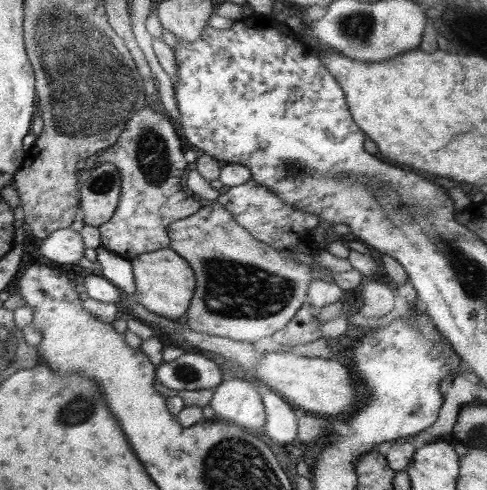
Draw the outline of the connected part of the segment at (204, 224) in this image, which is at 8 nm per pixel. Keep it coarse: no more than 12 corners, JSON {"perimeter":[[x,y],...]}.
{"perimeter":[[220,203],[167,226],[197,287],[188,329],[272,337],[307,302],[315,263],[256,240]]}

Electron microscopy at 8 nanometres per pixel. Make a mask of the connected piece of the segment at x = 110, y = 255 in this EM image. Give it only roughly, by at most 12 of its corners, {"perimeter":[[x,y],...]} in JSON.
{"perimeter":[[100,245],[102,277],[135,296],[131,261]]}

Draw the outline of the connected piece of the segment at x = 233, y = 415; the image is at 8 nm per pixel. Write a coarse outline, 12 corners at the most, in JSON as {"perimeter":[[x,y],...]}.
{"perimeter":[[224,380],[209,402],[218,419],[264,428],[256,384]]}

